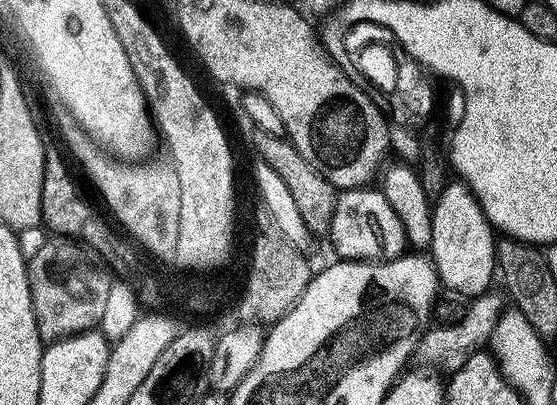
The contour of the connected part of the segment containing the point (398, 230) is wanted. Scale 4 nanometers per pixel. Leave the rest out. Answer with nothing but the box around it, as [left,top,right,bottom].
[327,186,407,261]

